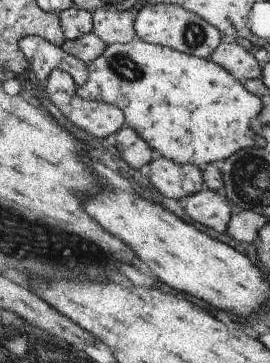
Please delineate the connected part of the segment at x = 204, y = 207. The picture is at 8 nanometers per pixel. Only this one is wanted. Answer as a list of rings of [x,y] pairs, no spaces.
[[[205,188],[179,202],[194,221],[212,227],[218,233],[227,231],[232,209],[235,208],[227,195]]]

